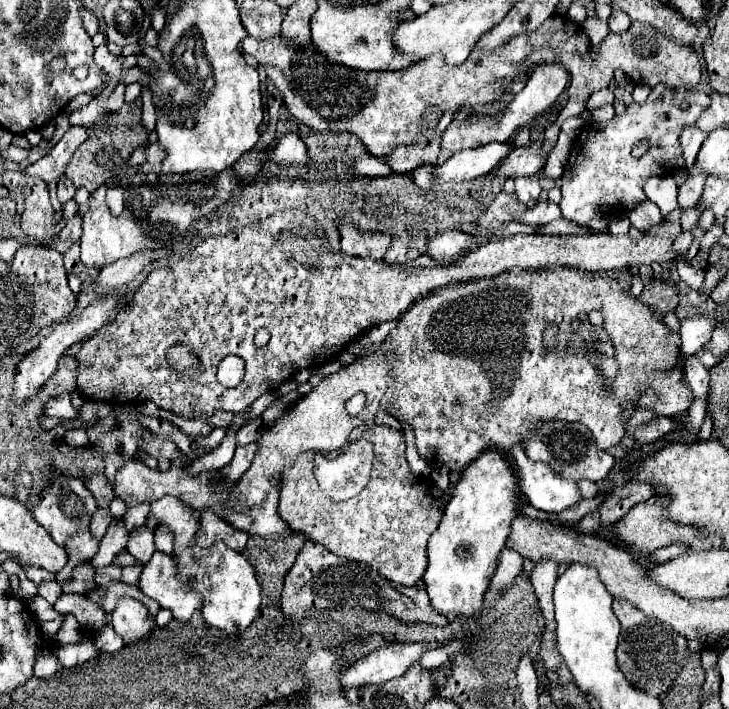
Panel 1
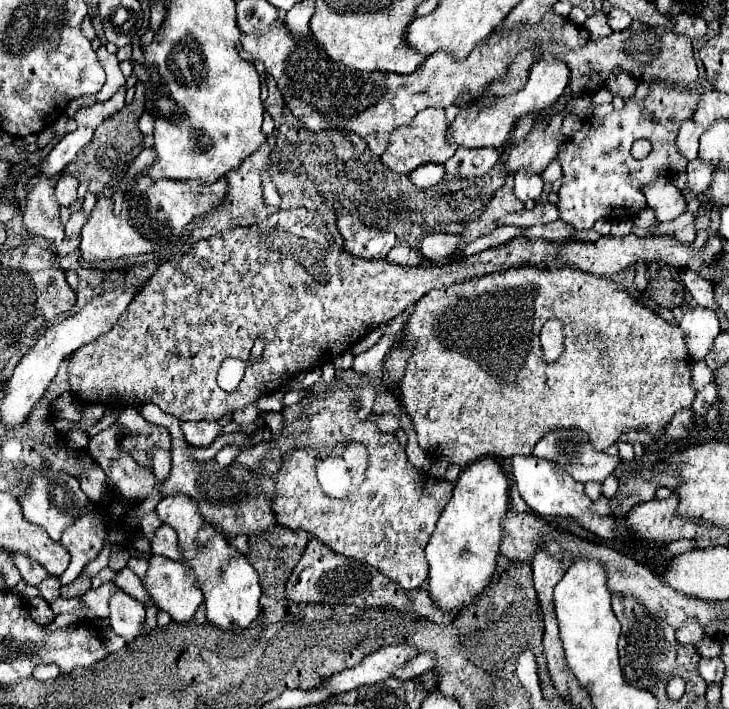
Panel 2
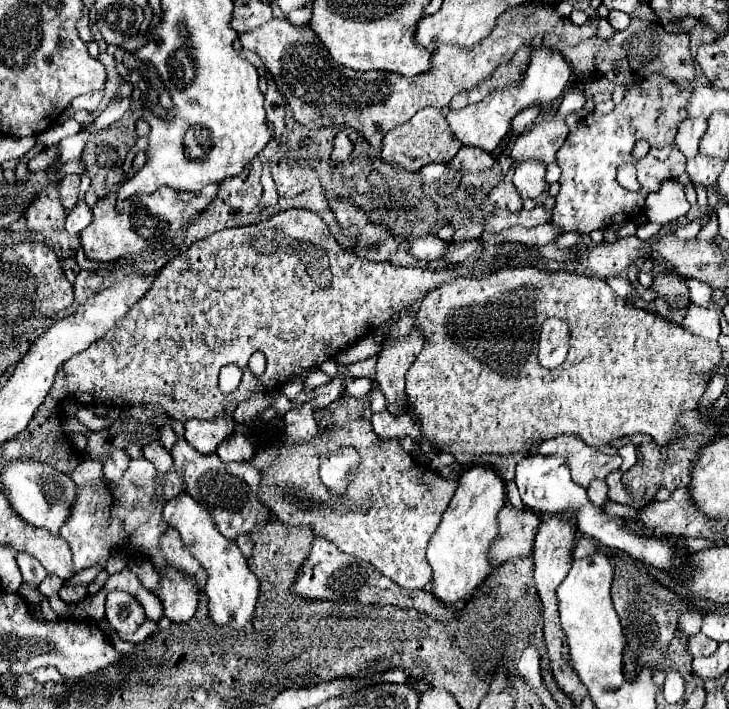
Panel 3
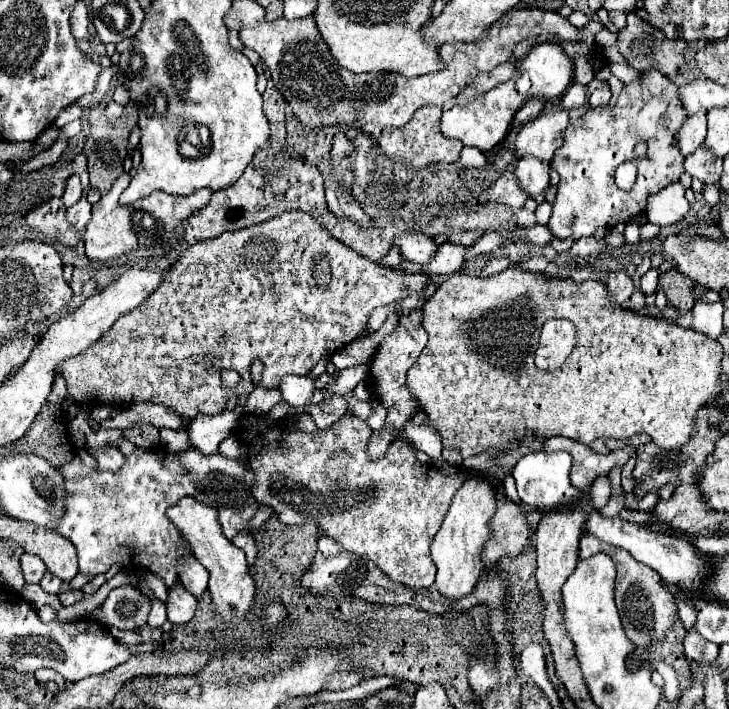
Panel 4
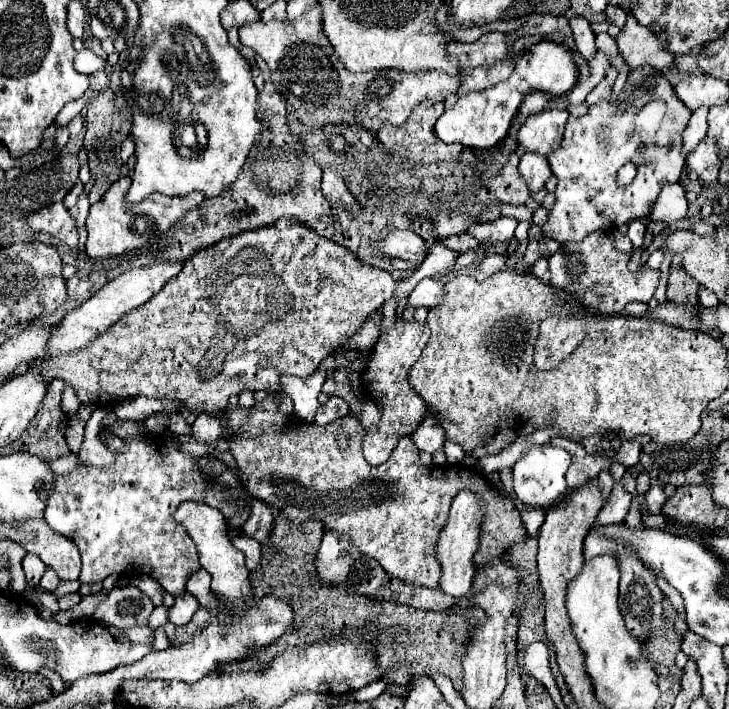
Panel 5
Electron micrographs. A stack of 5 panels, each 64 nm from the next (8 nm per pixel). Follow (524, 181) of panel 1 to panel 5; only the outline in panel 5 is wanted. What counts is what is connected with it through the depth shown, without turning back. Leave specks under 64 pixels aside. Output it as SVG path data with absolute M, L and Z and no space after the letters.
M526 152L526 154L520 158L518 172L520 172L522 178L526 180L526 186L528 186L530 192L544 190L546 180L552 176L552 170L550 170L548 160L542 158L542 156L538 156L538 154L534 154L534 152Z

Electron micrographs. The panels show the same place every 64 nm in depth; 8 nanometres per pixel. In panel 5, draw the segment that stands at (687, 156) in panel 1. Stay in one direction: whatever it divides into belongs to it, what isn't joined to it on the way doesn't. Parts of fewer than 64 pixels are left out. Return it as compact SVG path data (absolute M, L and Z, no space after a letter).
M698 108L698 110L692 112L692 116L688 120L688 126L682 134L682 150L684 152L694 150L700 144L700 140L706 136L706 130L708 130L706 114L708 114L708 108Z

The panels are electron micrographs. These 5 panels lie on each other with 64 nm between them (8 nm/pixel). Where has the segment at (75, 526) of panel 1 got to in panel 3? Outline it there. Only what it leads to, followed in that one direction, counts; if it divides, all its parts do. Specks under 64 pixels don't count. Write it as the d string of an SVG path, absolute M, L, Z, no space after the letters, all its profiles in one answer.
M16 460L6 462L2 470L4 478L4 494L8 496L12 508L32 526L46 528L50 534L58 534L60 526L68 520L72 506L76 502L78 486L62 472L52 466L36 460Z

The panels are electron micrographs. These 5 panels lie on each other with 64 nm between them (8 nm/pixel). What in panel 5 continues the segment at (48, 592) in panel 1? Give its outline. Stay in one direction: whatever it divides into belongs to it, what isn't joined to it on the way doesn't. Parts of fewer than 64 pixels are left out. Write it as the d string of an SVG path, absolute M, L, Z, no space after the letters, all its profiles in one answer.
M48 568L46 574L44 574L42 580L40 580L40 586L42 586L44 590L48 590L48 592L54 592L56 586L58 586L58 582L60 582L60 578L56 576L56 572L54 572L52 568Z

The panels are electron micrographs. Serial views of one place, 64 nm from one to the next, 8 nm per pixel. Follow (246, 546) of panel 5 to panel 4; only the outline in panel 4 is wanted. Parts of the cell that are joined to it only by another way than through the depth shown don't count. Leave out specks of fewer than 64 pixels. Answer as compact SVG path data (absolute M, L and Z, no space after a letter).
M241 532L237 534L232 539L232 543L240 548L240 550L244 550L244 554L246 554L248 562L250 562L250 564L254 564L254 560L256 560L256 544L249 532Z

